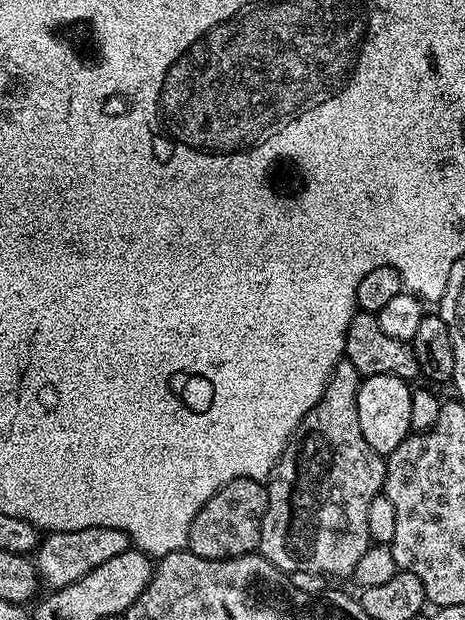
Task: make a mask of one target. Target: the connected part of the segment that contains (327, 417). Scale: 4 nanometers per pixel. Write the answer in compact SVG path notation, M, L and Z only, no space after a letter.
M342 360L336 365L326 384L323 396L320 397L314 408L310 408L308 415L300 421L298 428L290 436L282 456L277 460L271 478L267 479L268 507L266 508L266 516L262 520L259 553L263 554L266 560L270 560L270 564L274 564L289 576L301 570L317 576L327 576L329 579L331 579L330 577L347 579L354 572L358 560L362 560L362 552L366 552L366 548L370 545L370 528L366 528L366 512L370 508L370 500L374 500L374 496L378 496L383 491L386 458L385 455L374 452L374 448L370 448L370 444L366 444L366 440L362 440L362 428L358 424L358 388L361 381L362 375L354 368L354 364Z

